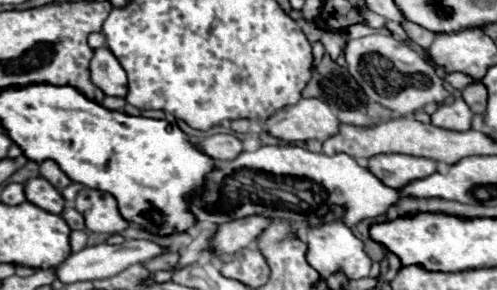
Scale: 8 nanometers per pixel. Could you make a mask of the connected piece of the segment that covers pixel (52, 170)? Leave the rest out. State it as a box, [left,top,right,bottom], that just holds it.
[40,160,72,190]

